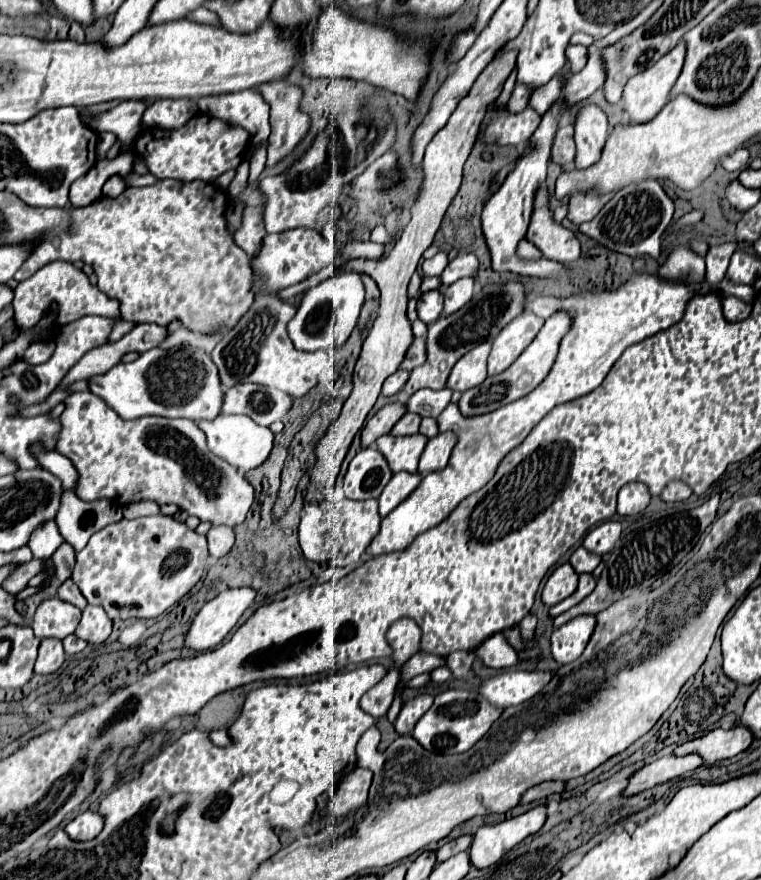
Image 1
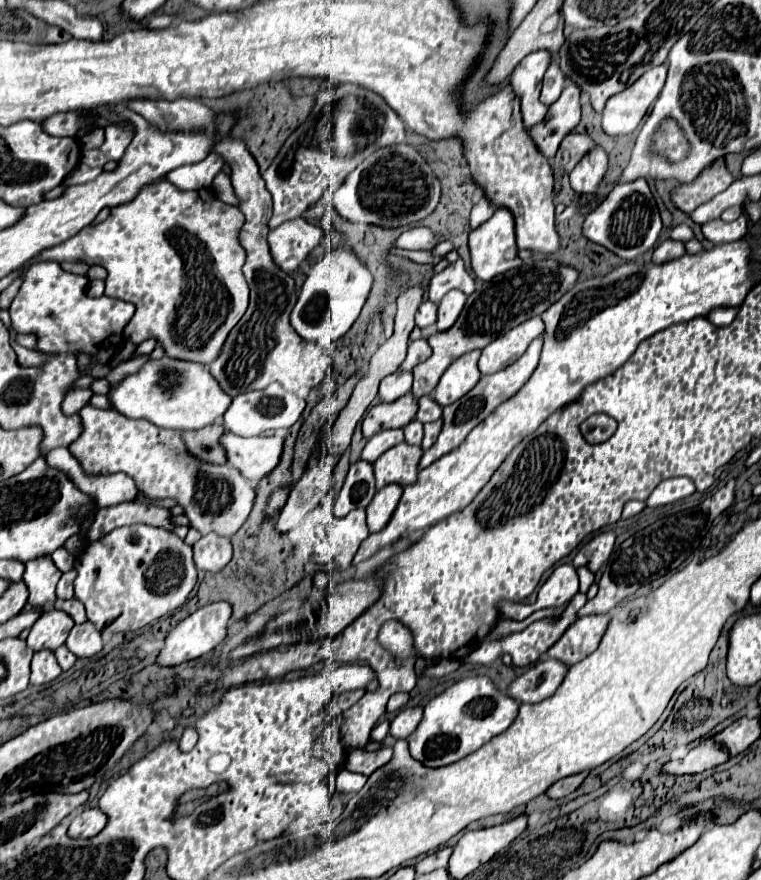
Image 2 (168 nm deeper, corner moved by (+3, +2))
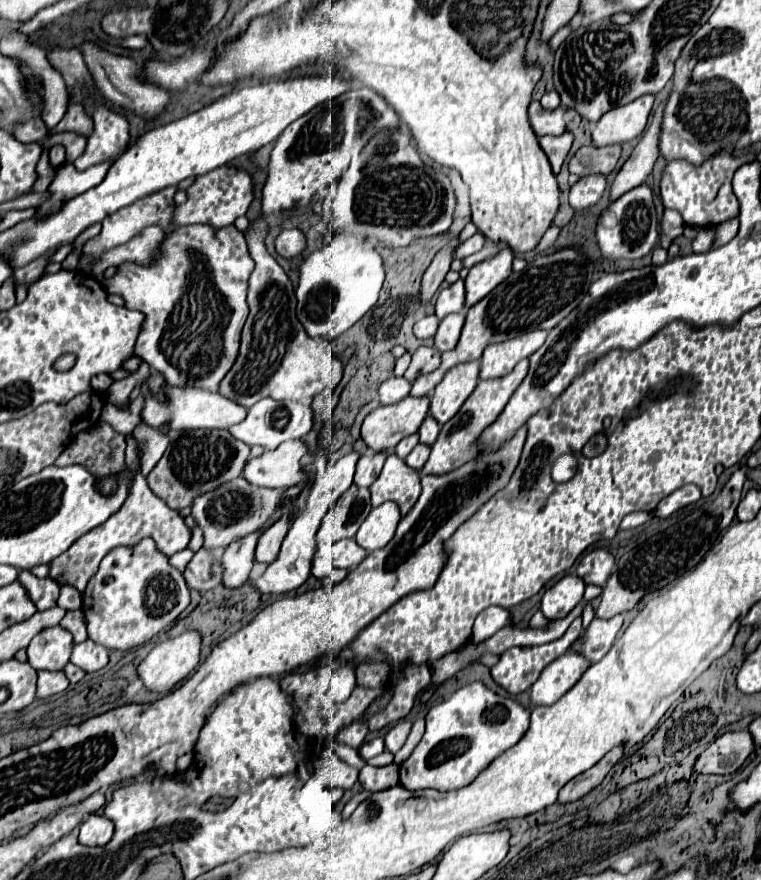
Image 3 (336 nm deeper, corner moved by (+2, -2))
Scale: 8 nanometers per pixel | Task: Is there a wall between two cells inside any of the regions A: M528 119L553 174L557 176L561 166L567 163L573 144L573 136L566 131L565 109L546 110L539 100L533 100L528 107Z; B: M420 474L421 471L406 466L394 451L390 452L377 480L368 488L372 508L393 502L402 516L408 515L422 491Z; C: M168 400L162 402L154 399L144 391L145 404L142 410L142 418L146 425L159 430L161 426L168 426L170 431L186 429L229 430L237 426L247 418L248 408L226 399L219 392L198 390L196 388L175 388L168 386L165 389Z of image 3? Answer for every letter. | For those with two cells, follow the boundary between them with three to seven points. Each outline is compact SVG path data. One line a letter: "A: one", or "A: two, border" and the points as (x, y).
A: two, border (566, 132), (557, 135), (544, 134), (538, 138)
B: one
C: one

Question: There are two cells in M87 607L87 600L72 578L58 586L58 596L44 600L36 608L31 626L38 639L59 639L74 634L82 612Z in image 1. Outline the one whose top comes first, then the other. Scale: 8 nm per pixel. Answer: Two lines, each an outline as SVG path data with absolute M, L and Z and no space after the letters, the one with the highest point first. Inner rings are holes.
M72 578L67 579L61 586L58 586L58 597L60 601L66 601L71 603L71 605L75 605L75 608L80 609L81 612L87 607L87 600L80 593L80 589L72 581Z
M59 597L44 600L36 608L31 626L38 639L59 639L63 642L65 637L74 634L78 627L82 612L75 605L60 601Z

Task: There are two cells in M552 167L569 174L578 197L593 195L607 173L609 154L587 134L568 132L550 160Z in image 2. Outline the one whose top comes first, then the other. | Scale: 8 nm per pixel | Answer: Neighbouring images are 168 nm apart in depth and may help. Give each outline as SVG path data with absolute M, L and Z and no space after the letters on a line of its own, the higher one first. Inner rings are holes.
M575 131L568 132L563 137L556 156L550 160L550 163L552 163L552 167L558 170L562 169L564 174L569 174L576 167L578 161L582 159L583 155L587 154L587 151L594 147L594 144L593 138L587 134L578 134Z
M598 144L584 154L569 173L571 188L578 197L593 195L607 173L609 154Z

